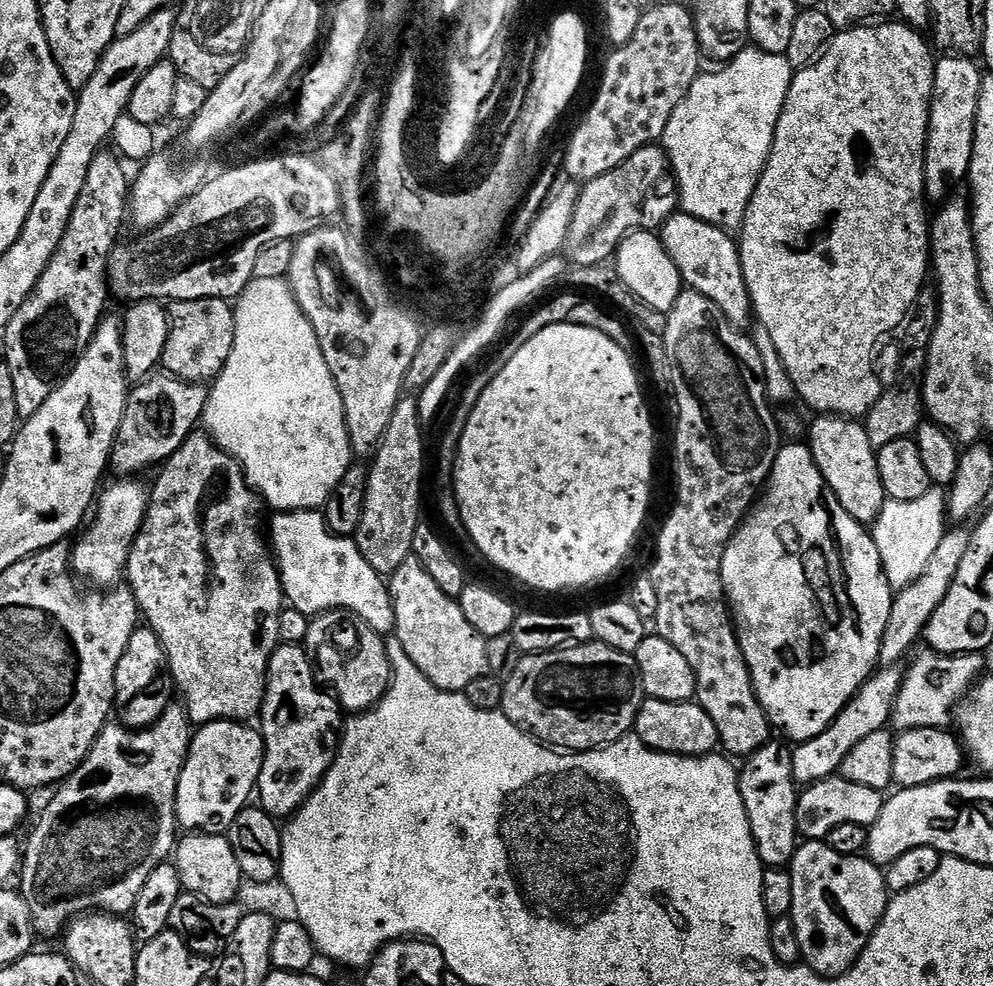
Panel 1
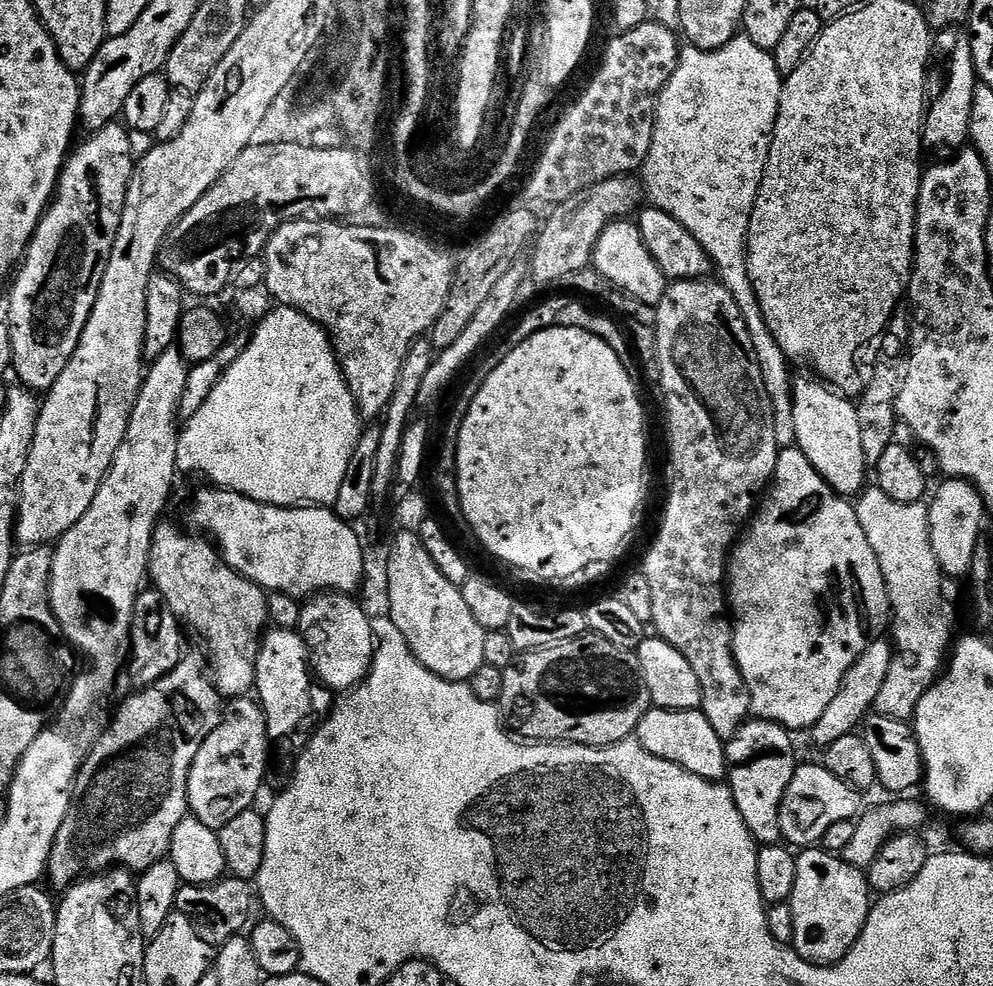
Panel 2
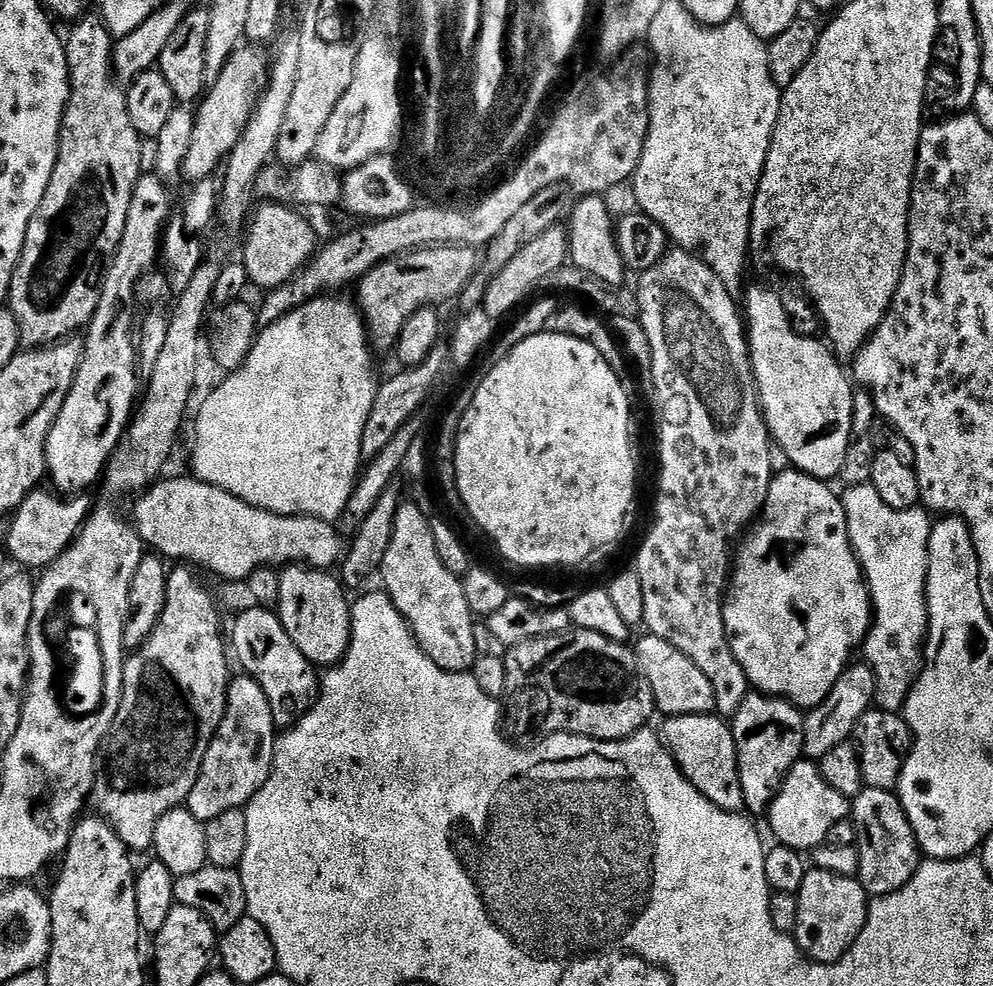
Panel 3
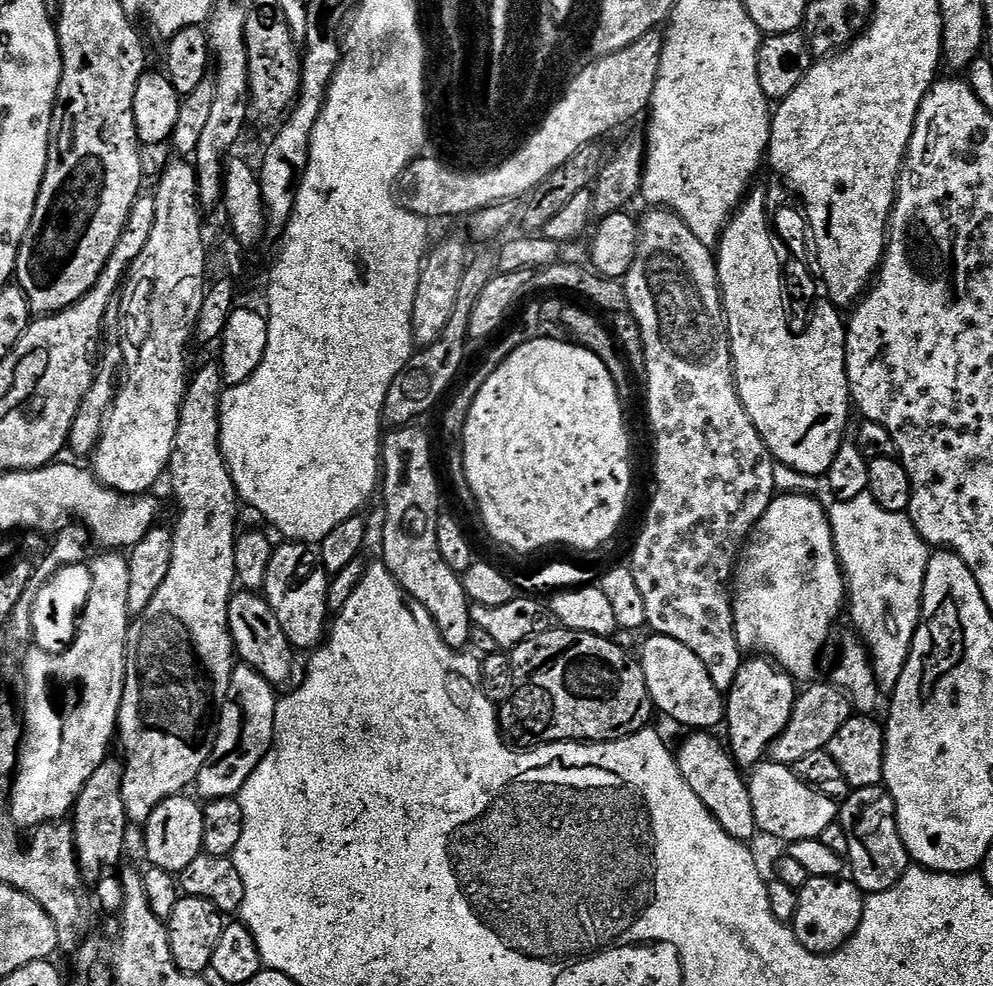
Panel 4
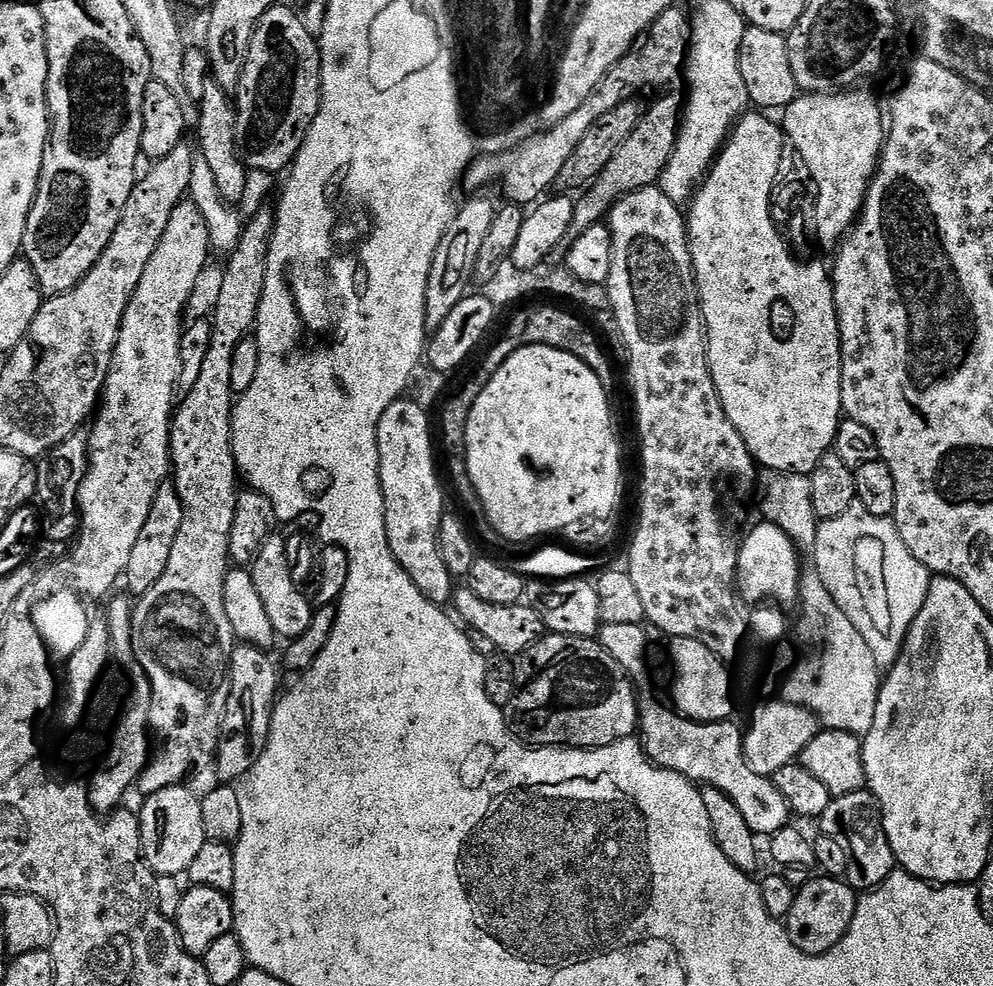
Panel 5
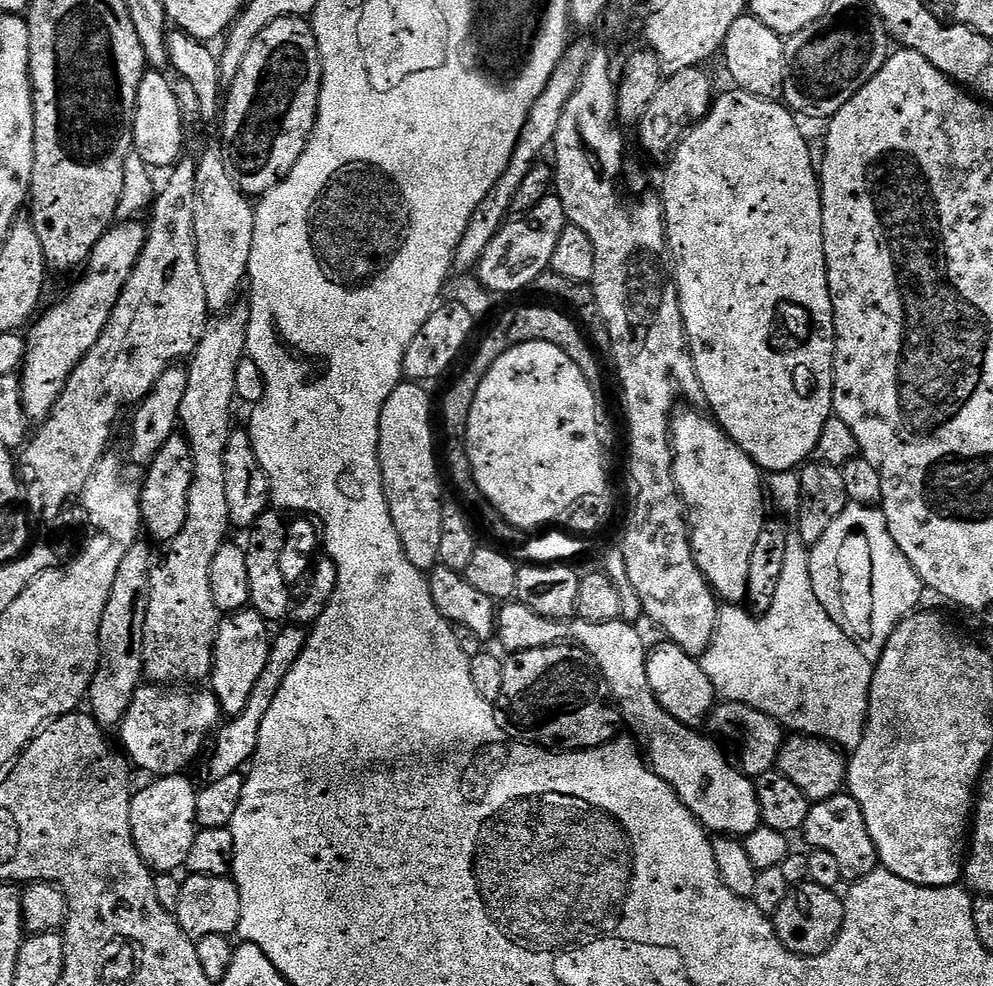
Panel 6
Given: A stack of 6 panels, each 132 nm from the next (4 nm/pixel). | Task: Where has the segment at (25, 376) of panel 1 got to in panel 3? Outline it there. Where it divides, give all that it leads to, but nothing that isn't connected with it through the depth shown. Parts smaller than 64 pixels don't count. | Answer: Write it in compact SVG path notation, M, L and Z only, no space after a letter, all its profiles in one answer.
M92 14L75 21L71 28L72 33L66 36L70 94L60 127L58 158L42 206L38 206L34 218L30 218L26 242L12 275L12 285L8 288L7 303L14 318L18 318L20 342L24 346L51 346L71 337L68 336L71 332L79 328L81 331L91 320L100 301L100 285L106 271L106 260L100 257L100 248L115 250L122 242L132 188L142 175L142 138L134 126L130 126L130 110L126 110L128 94L118 83L112 66L114 37L108 33L104 21Z

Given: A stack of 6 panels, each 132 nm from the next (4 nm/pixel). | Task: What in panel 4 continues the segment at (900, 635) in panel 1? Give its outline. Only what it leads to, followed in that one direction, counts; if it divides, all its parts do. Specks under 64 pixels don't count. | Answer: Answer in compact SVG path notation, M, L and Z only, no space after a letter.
M812 682L808 688L796 697L796 705L793 706L793 714L786 730L780 735L776 743L770 749L770 756L775 763L795 766L806 754L814 754L814 750L827 749L828 743L846 726L846 722L854 714L852 702L848 695L841 692L831 682Z

